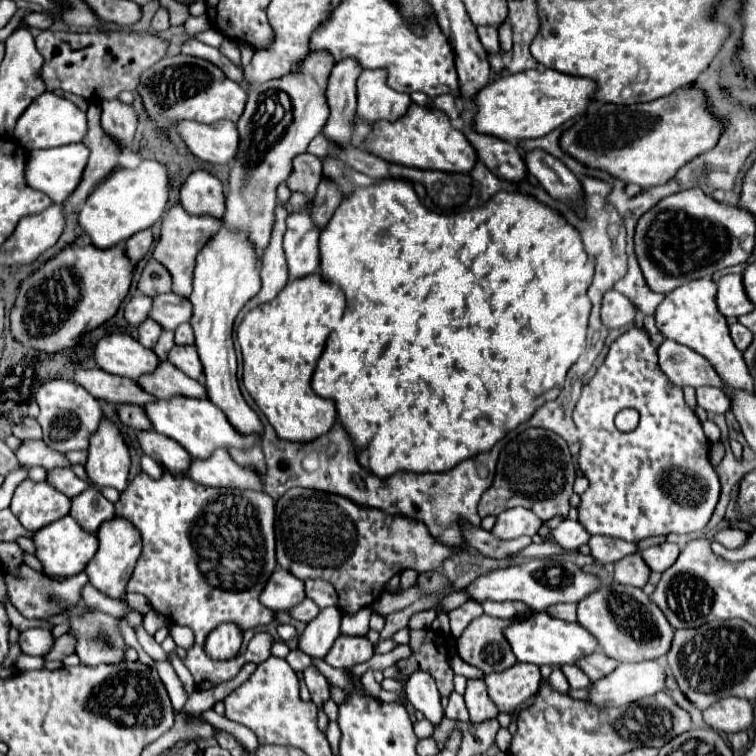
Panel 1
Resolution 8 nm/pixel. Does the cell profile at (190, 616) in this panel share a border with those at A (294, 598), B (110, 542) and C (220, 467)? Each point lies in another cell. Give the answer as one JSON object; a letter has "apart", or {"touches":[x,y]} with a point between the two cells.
{"A":{"touches":[262,591]},"B":{"touches":[141,546]},"C":{"touches":[221,487]}}

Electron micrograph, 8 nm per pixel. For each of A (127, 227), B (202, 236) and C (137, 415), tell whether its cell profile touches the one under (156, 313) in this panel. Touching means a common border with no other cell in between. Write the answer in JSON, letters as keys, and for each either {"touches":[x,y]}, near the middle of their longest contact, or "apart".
{"A":"apart","B":{"touches":[180,294]},"C":"apart"}

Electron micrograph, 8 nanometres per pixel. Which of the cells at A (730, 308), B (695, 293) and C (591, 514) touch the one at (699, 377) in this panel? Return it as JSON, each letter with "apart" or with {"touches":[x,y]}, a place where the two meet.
{"A":"apart","B":{"touches":[701,355]},"C":{"touches":[664,372]}}

